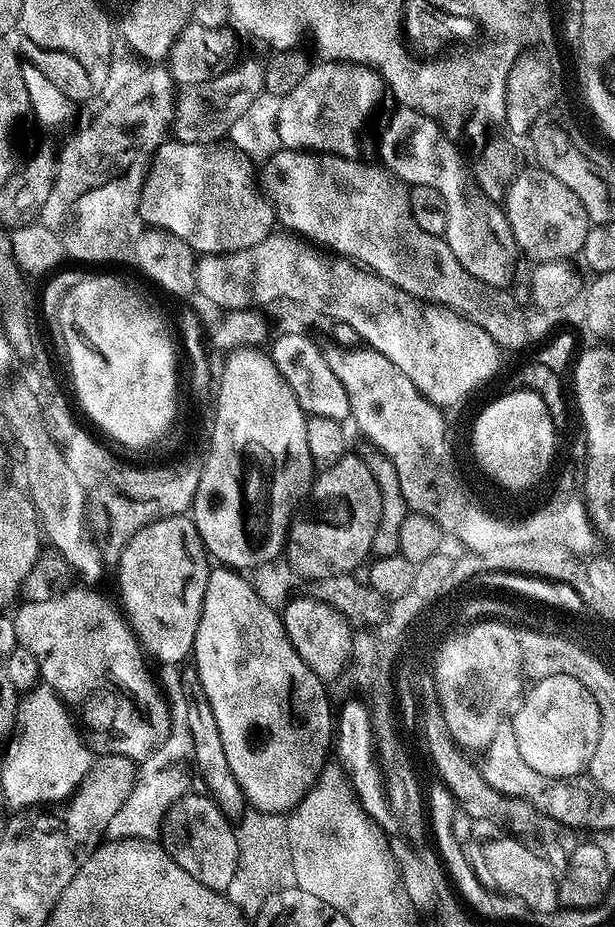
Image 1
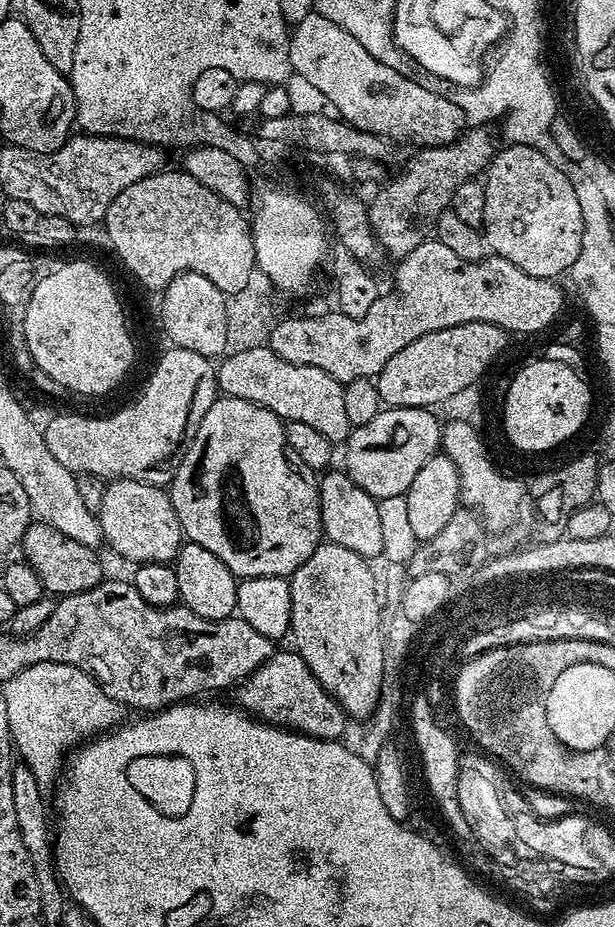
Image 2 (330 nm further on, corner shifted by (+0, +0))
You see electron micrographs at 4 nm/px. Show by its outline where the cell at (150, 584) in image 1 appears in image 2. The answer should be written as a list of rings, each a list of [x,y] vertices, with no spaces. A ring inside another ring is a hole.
[[[112,478],[100,496],[98,519],[106,544],[124,560],[138,564],[166,564],[180,553],[182,533],[172,497],[161,485]]]

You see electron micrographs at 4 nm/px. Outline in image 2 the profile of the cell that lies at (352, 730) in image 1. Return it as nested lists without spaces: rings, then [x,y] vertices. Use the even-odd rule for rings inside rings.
[[[322,542],[298,566],[298,570],[290,577],[290,602],[292,603],[292,627],[290,640],[293,640],[294,650],[310,666],[314,678],[322,682],[322,686],[342,706],[342,710],[353,721],[367,721],[379,702],[383,690],[383,654],[385,636],[368,636],[368,600],[378,591],[378,580],[370,580],[374,570],[366,570],[369,561],[365,557],[354,554],[354,550],[346,550],[346,546],[338,546]],[[352,618],[364,620],[358,628],[352,630]]]

